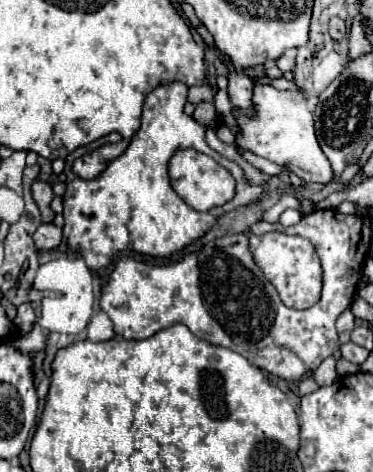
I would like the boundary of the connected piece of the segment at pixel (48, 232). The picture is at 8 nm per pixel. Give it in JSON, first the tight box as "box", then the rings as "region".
{"box":[33,223,63,251],"region":[[[43,223],[43,225],[35,231],[33,239],[35,239],[37,249],[41,251],[41,249],[55,249],[55,247],[61,243],[63,237],[61,237],[61,229],[59,229],[57,225],[53,225],[53,223]]]}

